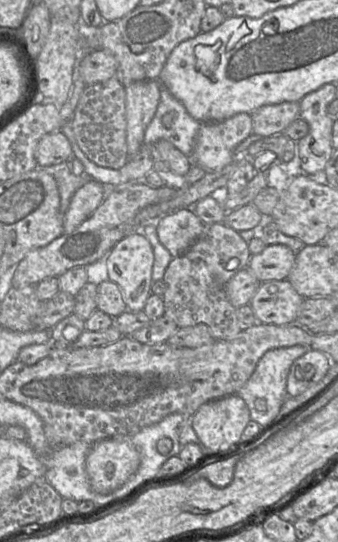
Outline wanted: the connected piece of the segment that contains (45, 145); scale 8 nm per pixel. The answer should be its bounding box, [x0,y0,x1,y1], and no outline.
[35,131,72,167]

